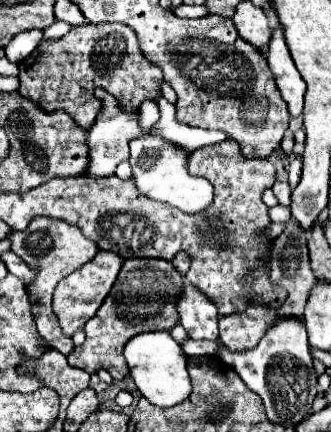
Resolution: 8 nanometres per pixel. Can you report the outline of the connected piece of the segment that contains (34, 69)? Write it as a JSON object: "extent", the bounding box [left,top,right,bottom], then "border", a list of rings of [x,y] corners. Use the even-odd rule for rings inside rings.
{"extent":[19,23,163,131],"border":[[[89,23],[73,27],[61,39],[43,41],[35,53],[19,63],[19,81],[21,97],[37,101],[43,109],[63,109],[87,131],[103,107],[95,89],[105,89],[117,97],[123,111],[137,113],[143,101],[161,97],[163,73],[143,57],[133,29],[123,23]]]}

